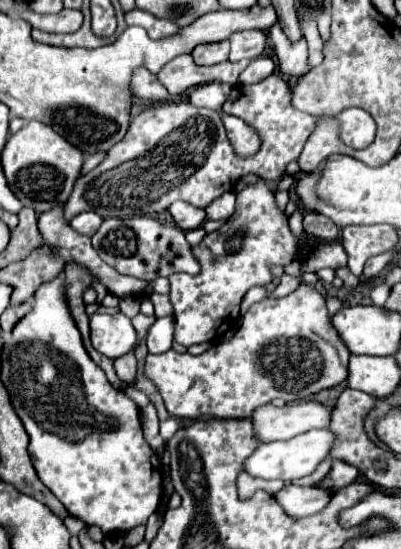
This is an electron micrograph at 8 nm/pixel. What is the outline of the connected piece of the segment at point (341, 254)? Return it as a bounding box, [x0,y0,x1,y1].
[306,242,346,272]

